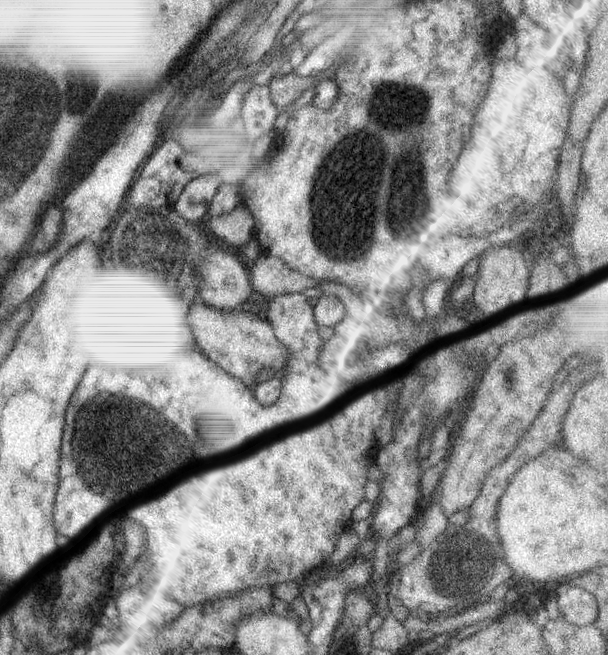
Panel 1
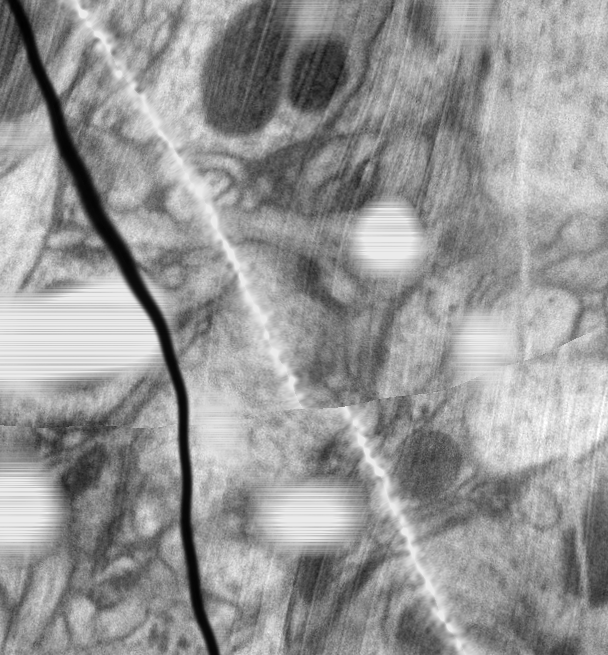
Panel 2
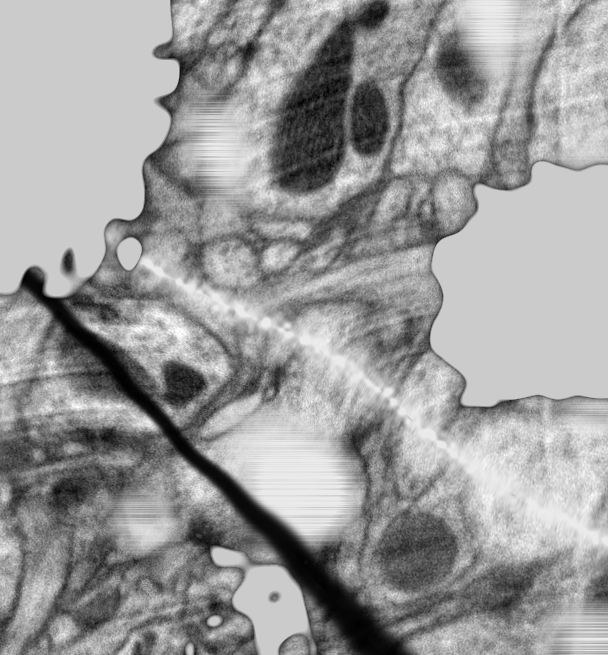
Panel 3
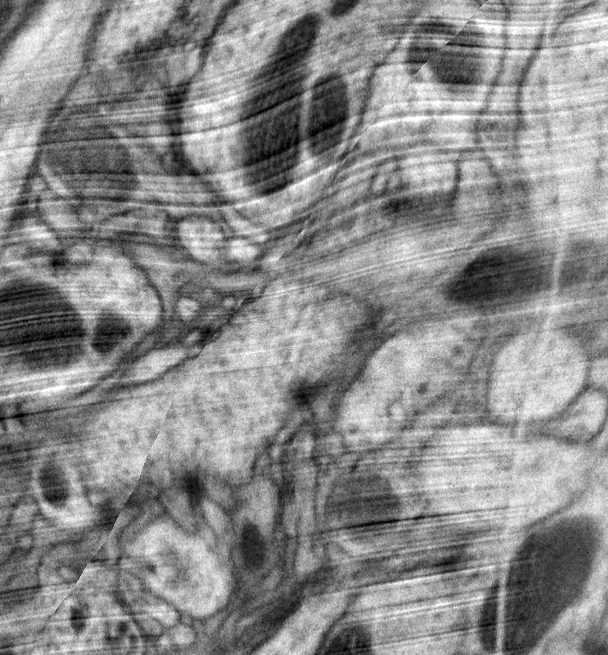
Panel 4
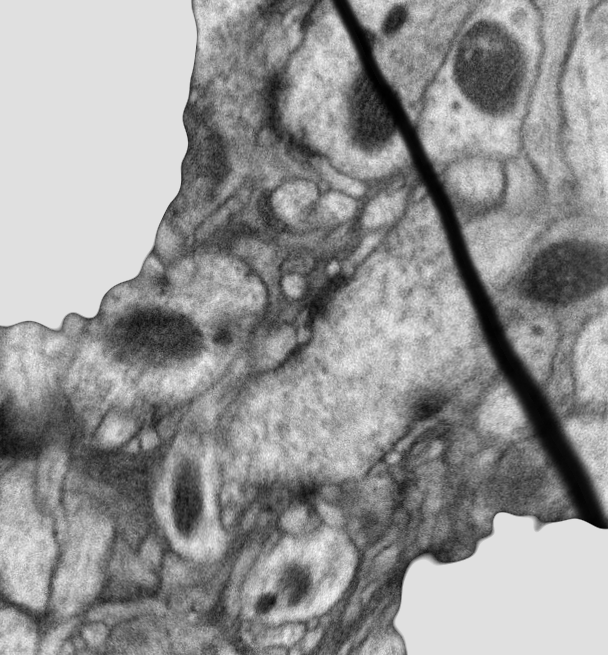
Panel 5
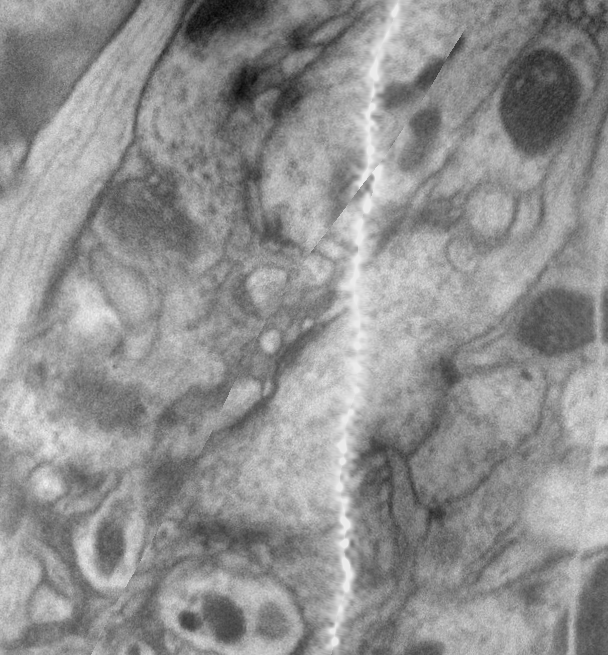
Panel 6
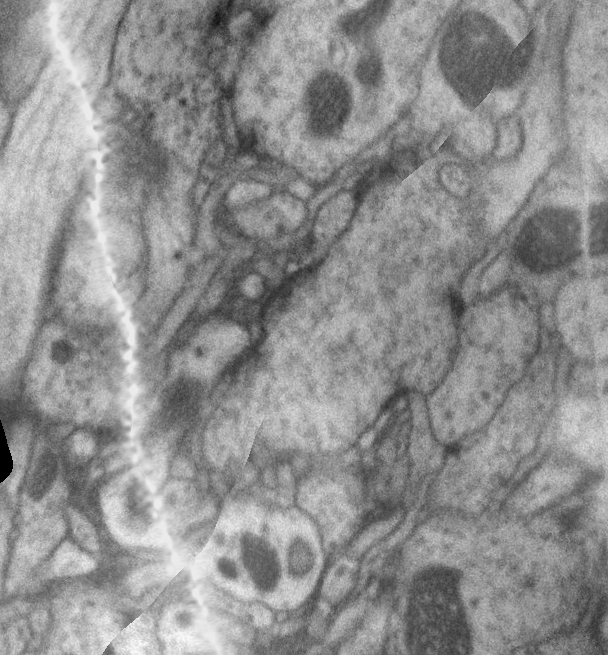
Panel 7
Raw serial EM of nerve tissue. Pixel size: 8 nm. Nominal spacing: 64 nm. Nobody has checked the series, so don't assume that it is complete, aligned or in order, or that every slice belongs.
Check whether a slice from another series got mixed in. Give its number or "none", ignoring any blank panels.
none

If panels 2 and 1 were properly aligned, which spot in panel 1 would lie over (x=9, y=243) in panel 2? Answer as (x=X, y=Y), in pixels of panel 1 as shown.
(x=58, y=348)

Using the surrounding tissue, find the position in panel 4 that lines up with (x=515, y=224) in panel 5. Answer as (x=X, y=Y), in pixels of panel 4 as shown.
(x=461, y=222)

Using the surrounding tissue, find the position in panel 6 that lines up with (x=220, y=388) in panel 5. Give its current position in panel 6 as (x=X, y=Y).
(x=152, y=473)

